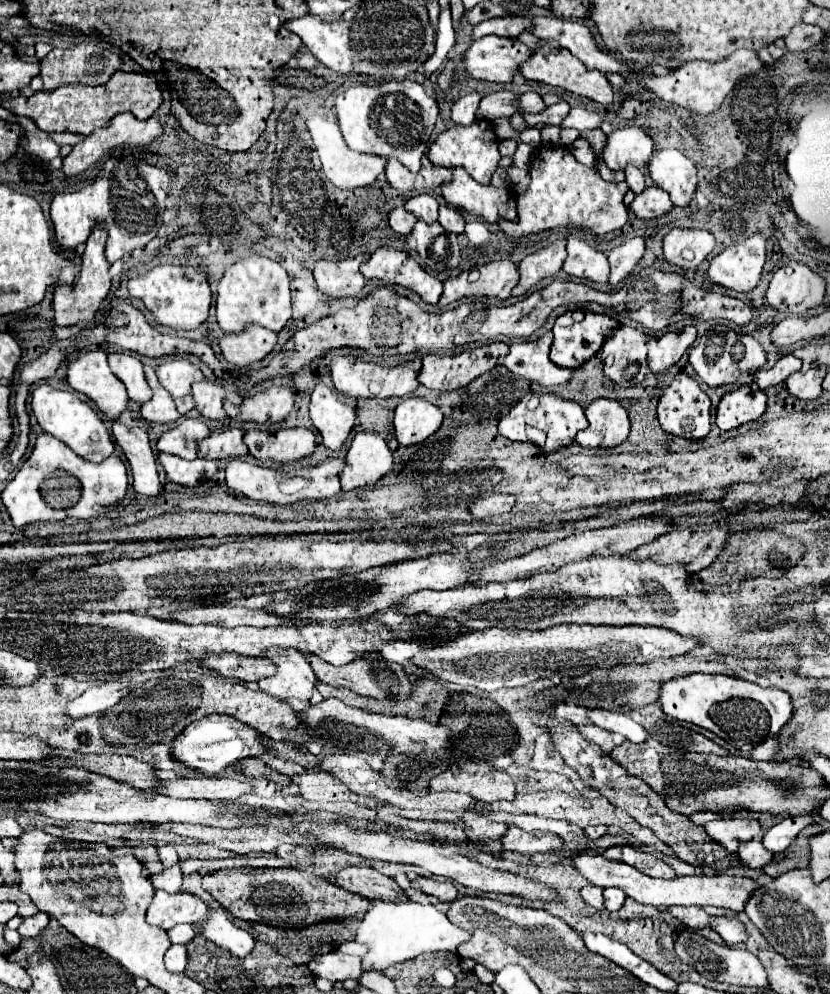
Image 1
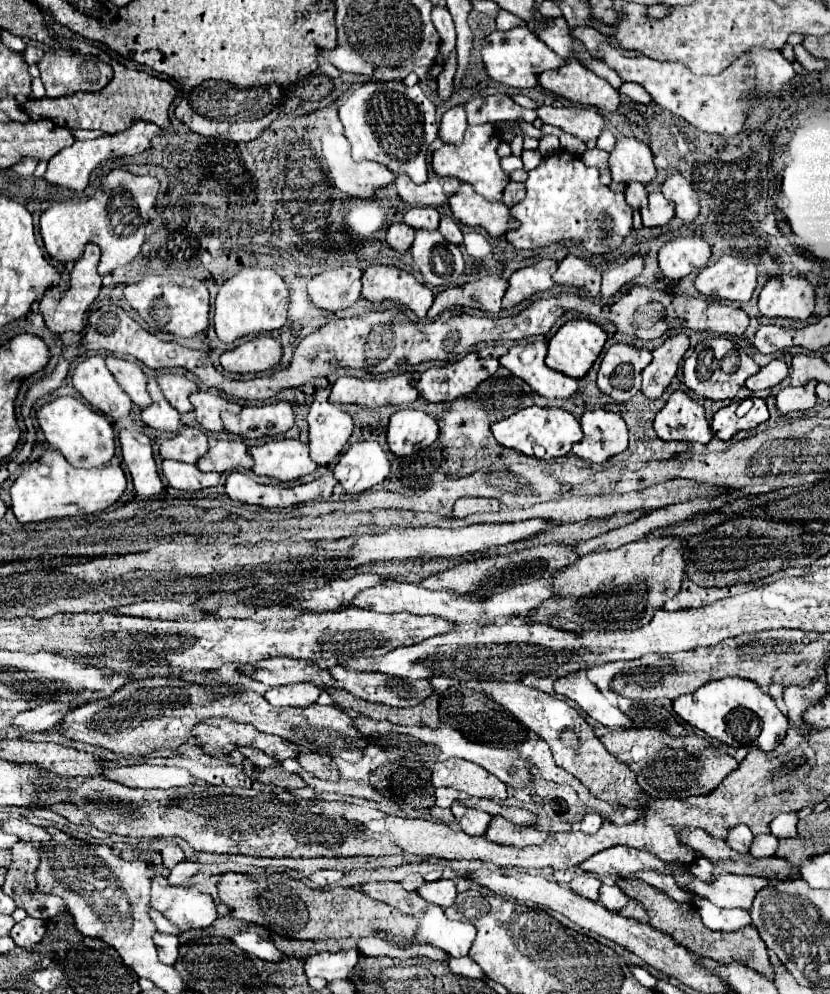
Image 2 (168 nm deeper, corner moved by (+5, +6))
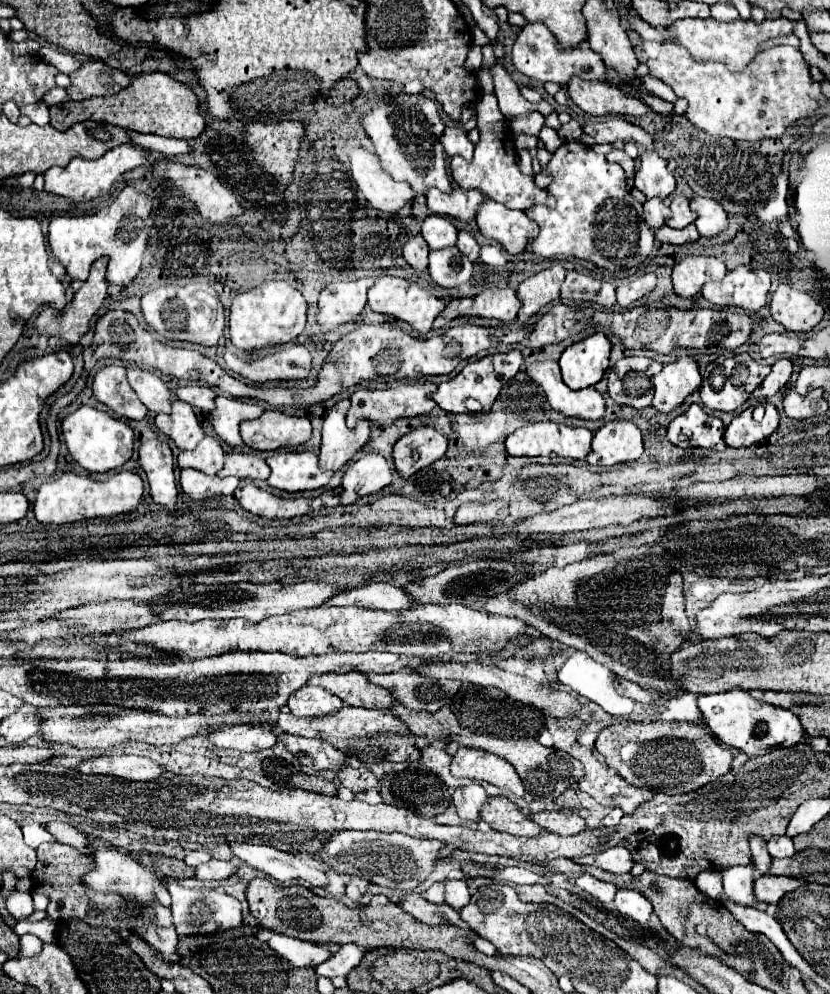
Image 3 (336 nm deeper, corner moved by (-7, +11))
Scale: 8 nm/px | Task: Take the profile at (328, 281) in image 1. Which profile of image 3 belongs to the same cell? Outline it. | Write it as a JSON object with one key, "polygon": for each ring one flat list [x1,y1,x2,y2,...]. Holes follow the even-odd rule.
{"polygon":[[364,277,356,281,336,281,330,283,318,299,318,313,316,323,320,329,332,331,338,325,356,321,366,305,368,289,374,285,374,279]]}

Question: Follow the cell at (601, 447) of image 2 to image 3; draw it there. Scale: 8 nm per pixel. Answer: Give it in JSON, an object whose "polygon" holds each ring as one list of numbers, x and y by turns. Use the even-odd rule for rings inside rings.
{"polygon":[[608,421,596,431,592,439,592,453,586,457,586,461,590,465,612,467,618,463,636,461,642,453,642,433,634,423]]}

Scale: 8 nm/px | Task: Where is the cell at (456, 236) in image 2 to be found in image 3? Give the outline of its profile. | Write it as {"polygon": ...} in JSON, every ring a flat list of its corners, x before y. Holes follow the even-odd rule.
{"polygon":[[460,231,460,233,458,233,458,243,456,243,456,247,458,247,472,263,478,261,480,245,476,243,476,237,474,237,470,231]]}

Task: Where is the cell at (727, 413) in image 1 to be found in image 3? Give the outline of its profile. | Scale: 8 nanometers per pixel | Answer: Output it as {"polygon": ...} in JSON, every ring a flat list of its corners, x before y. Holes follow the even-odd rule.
{"polygon":[[766,403,766,415,762,421,754,421,752,409,742,411,726,429,724,441,728,447,750,447,768,439,778,427,778,411,772,403]]}

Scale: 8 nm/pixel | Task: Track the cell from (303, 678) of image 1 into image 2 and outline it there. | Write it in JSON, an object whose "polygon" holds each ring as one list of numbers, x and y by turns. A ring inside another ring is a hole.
{"polygon":[[286,684,266,690,264,698,274,706,310,706,318,700,320,690,314,684]]}

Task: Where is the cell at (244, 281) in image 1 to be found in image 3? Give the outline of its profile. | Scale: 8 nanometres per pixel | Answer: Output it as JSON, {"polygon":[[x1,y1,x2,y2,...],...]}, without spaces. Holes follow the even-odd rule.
{"polygon":[[266,281,252,291,238,295,230,307,230,341,240,351,252,353,270,345,292,343,306,325,306,299,286,281]]}

